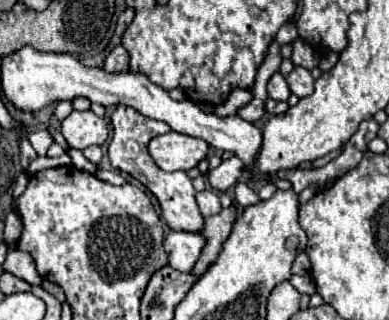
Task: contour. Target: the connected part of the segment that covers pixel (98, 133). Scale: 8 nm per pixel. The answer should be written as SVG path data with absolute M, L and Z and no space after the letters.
M73 111L63 119L61 133L73 149L85 149L89 145L103 145L109 127L93 111Z

